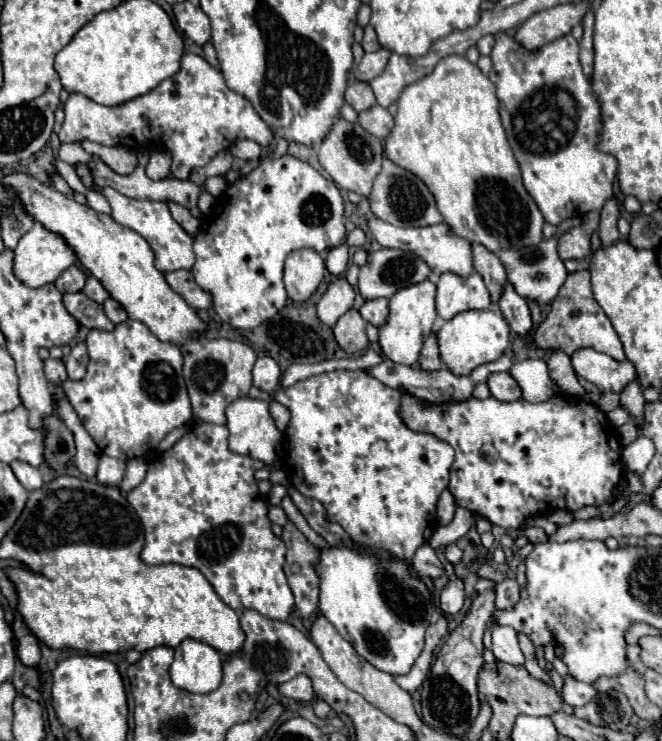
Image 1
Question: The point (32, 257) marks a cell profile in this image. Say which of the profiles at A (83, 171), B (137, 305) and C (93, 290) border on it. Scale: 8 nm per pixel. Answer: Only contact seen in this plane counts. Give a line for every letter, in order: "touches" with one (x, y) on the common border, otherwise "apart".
A: apart
B: touches (58, 235)
C: apart

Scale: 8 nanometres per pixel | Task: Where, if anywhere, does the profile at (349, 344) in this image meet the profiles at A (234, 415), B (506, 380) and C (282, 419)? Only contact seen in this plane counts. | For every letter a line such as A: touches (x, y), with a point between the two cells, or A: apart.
A: apart
B: apart
C: apart

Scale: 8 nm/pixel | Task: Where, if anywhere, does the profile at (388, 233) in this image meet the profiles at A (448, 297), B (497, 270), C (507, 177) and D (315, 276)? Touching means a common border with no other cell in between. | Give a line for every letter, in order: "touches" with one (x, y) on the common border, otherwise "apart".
A: touches (455, 273)
B: touches (472, 257)
C: touches (456, 233)
D: apart

